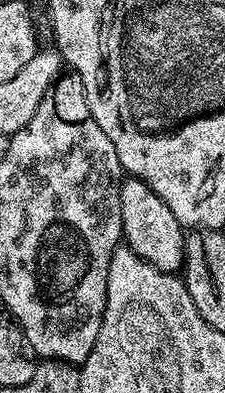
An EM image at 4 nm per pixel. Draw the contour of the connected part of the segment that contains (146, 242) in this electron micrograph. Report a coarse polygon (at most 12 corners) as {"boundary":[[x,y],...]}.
{"boundary":[[135,178],[121,183],[126,247],[158,270],[184,267],[186,229]]}

